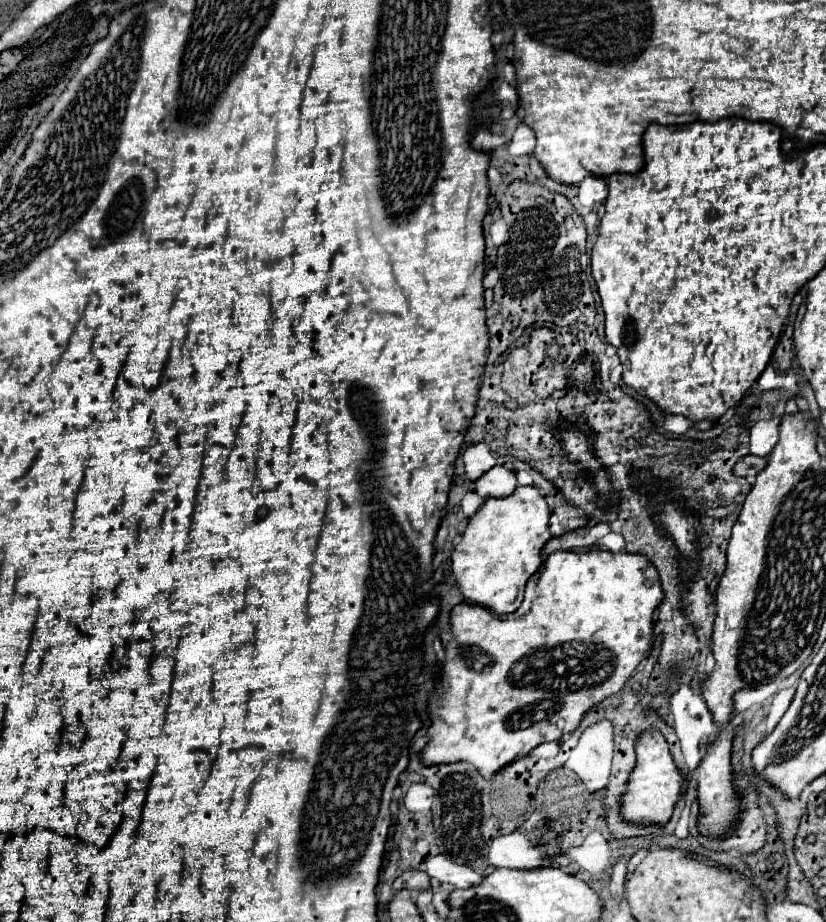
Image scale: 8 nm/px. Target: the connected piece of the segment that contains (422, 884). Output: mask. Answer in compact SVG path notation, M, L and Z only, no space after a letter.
M406 869L400 877L394 879L394 891L400 891L400 889L420 891L426 887L430 887L430 877L418 869Z

